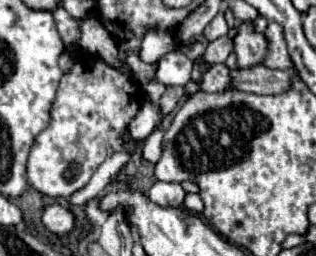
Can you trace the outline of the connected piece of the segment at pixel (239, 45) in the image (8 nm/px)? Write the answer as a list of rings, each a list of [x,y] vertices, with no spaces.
[[[240,22],[238,36],[234,38],[234,52],[240,68],[260,66],[264,62],[264,54],[268,54],[268,42],[262,34],[256,34],[250,28],[250,22]]]

